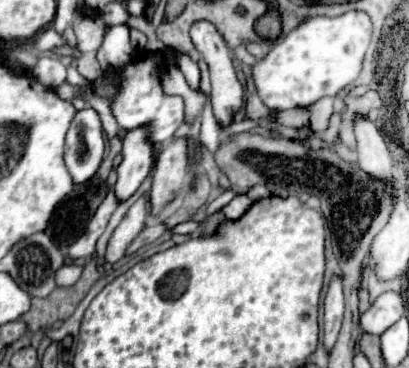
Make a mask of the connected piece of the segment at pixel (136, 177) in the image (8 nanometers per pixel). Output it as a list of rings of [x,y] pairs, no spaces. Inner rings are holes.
[[[150,125],[130,129],[122,141],[122,163],[116,167],[118,181],[114,185],[116,197],[126,201],[136,193],[140,183],[148,177],[154,155],[154,143],[150,143]]]

